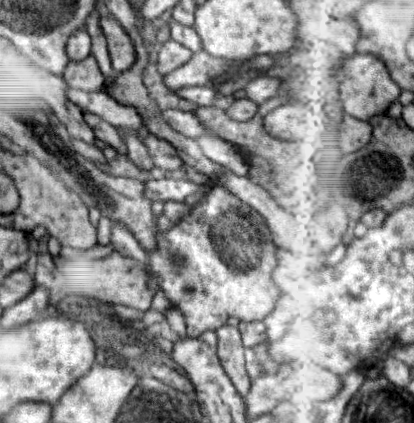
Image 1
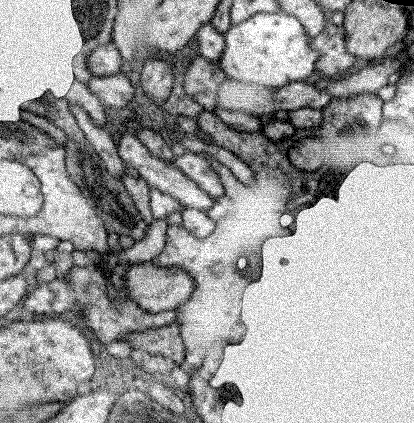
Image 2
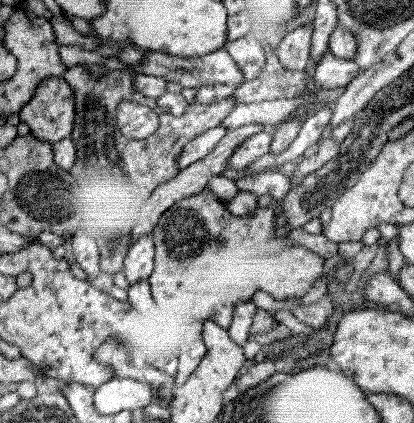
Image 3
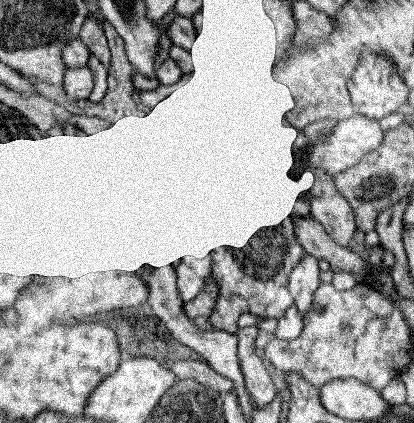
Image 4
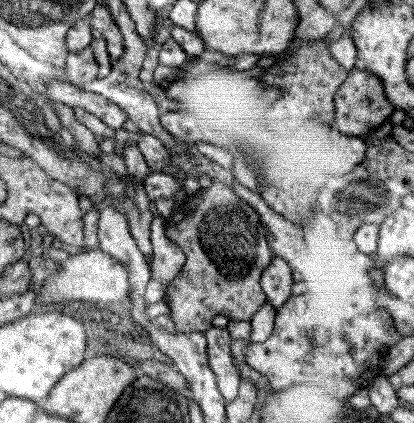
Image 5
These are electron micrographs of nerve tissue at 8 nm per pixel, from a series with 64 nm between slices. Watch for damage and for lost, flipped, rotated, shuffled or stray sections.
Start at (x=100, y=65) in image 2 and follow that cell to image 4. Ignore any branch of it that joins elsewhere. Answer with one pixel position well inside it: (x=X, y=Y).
(x=76, y=54)

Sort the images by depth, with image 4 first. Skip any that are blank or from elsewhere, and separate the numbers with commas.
4, 5, 1, 3, 2

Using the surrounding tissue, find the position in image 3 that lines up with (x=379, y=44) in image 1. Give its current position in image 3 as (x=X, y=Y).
(x=39, y=64)

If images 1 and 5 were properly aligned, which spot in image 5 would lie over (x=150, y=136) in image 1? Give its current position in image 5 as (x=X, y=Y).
(x=144, y=132)

